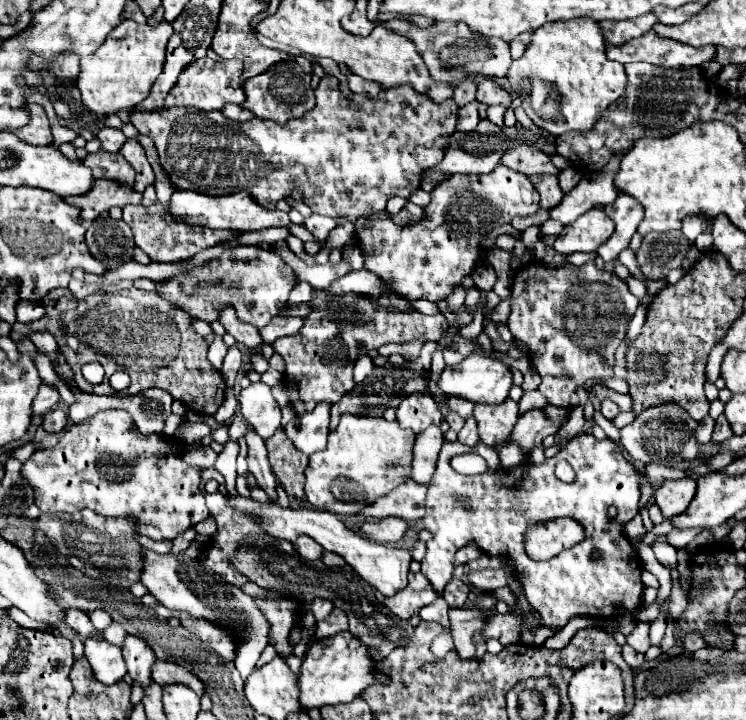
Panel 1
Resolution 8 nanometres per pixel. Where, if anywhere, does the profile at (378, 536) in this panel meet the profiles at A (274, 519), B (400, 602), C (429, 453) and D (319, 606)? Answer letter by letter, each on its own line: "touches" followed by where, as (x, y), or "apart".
A: touches (380, 543)
B: apart
C: apart
D: apart

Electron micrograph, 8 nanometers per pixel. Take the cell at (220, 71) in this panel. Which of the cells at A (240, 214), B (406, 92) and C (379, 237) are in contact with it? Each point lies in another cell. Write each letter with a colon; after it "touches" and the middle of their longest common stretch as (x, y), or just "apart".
A: apart
B: touches (193, 107)
C: apart

